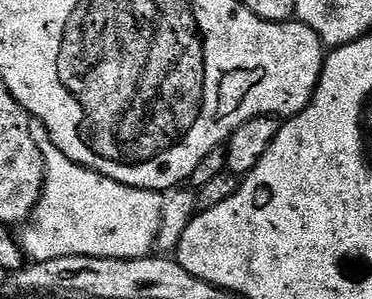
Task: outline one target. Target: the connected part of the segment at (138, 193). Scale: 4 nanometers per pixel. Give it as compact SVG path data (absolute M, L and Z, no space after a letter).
M32 119L29 133L33 133L33 141L37 141L37 149L41 149L43 192L39 197L39 204L35 206L35 212L21 227L23 254L28 260L40 263L70 255L142 259L143 256L152 254L161 225L164 196L160 192L146 191L118 183L87 167L82 167L80 163L74 163L69 157L65 157L65 153L61 153L61 149L57 149L57 145L49 137L41 121Z

